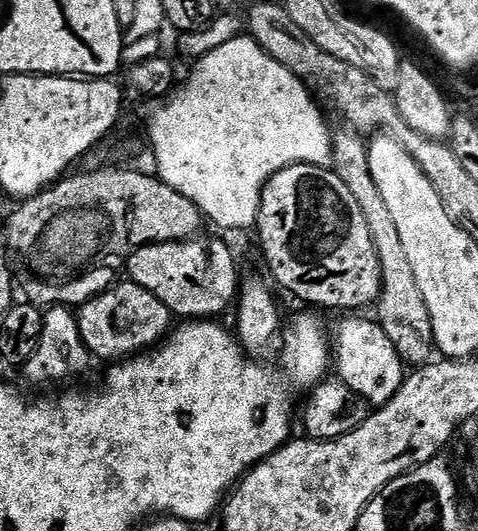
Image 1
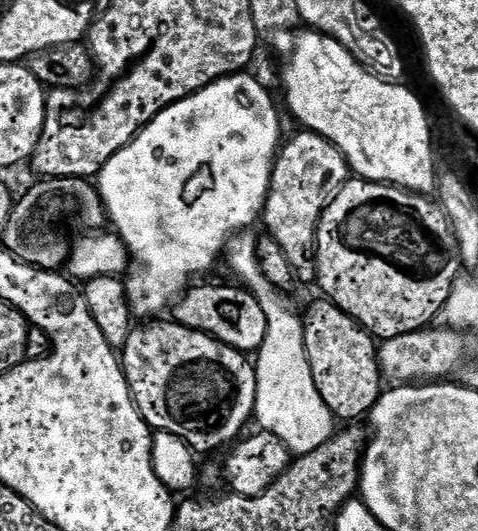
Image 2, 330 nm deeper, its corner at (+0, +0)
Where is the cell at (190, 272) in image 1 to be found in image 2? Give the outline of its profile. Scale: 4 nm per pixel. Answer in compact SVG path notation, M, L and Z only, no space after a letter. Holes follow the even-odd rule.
M200 284L189 287L174 305L175 323L204 332L245 354L255 353L266 338L266 314L256 297L243 286Z

